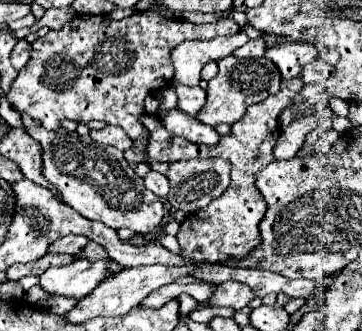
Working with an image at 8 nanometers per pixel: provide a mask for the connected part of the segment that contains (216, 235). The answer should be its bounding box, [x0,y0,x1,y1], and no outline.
[141,78,302,262]

